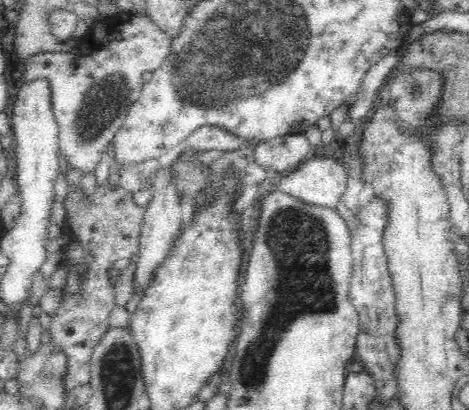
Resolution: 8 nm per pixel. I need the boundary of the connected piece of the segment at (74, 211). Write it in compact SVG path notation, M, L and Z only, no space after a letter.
M97 183L92 195L81 185L69 187L62 202L64 221L62 230L64 248L60 266L66 269L66 283L60 287L62 301L51 317L50 335L53 343L68 355L68 391L76 385L90 383L92 347L109 328L108 317L116 305L115 284L110 279L110 269L119 259L130 259L139 253L144 207L136 205L132 192L120 184Z

